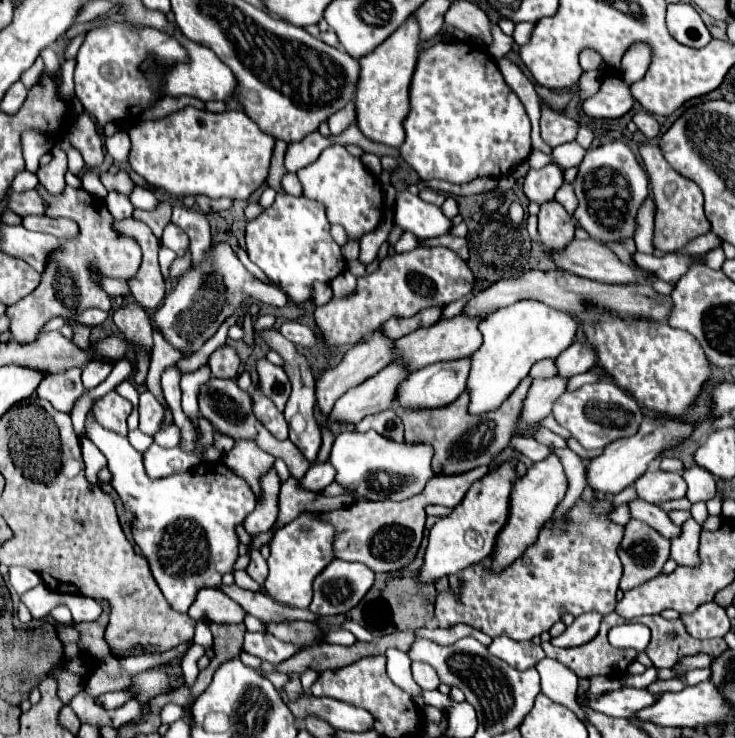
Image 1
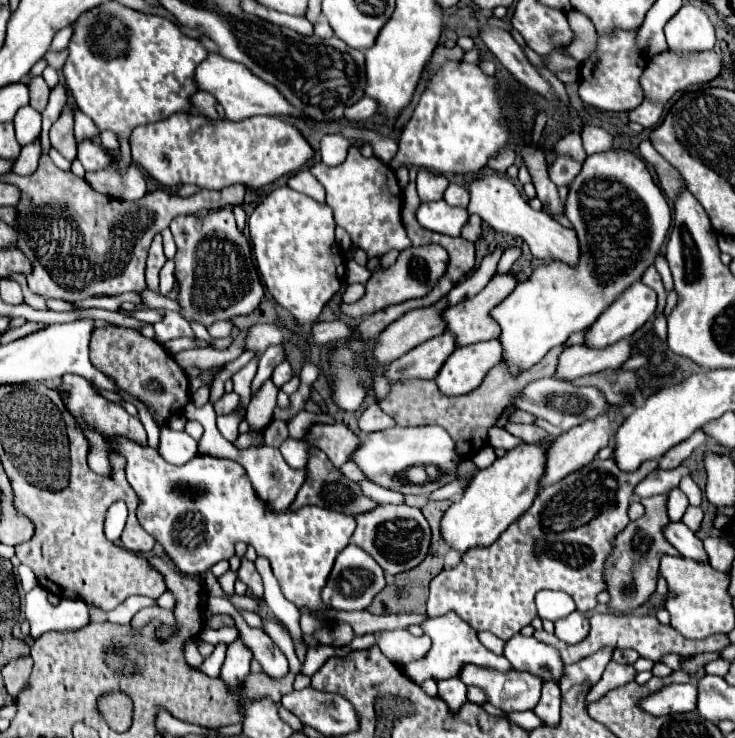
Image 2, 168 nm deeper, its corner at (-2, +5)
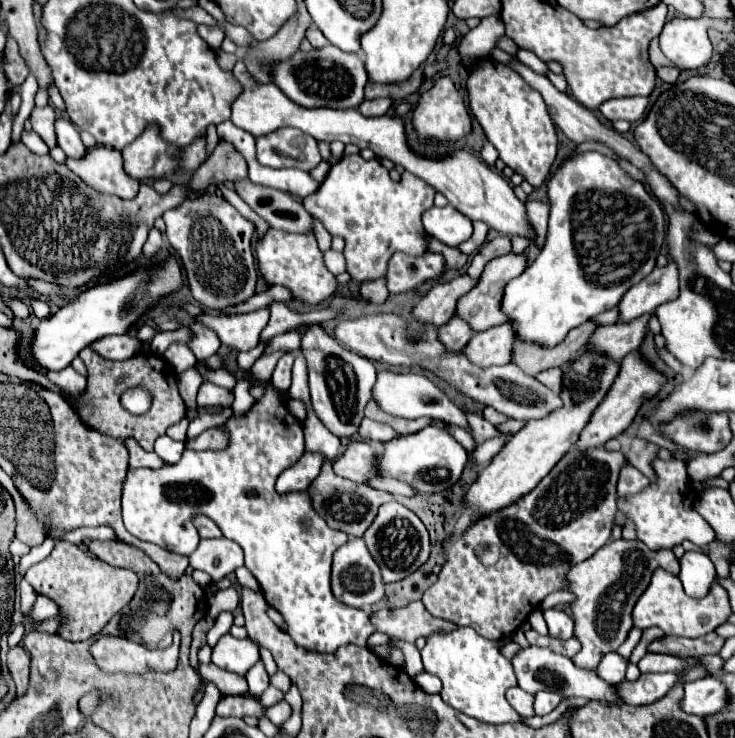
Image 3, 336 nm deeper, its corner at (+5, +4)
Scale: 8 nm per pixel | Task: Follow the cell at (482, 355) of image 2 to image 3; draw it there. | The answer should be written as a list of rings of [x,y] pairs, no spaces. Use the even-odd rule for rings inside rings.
[[[501,323],[493,329],[485,329],[473,335],[463,353],[479,367],[489,365],[505,365],[511,361],[513,343],[517,335],[513,335],[513,323]]]

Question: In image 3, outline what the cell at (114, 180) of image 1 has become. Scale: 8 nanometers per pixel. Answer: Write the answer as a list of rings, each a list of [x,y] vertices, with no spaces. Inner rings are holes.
[[[57,117],[55,135],[57,135],[57,145],[65,151],[67,157],[77,159],[85,155],[85,145],[81,143],[79,131],[73,127],[73,123],[67,117]]]

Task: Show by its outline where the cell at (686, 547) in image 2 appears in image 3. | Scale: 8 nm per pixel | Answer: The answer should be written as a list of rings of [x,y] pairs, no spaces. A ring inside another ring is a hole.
[[[685,553],[681,559],[679,579],[689,597],[695,597],[695,599],[705,597],[717,579],[715,567],[713,567],[709,555]]]

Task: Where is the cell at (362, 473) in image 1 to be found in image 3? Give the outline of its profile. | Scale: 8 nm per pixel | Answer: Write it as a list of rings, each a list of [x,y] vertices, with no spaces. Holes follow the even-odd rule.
[[[425,427],[413,435],[401,435],[393,441],[385,443],[385,453],[377,459],[377,467],[381,469],[383,475],[389,475],[403,483],[409,483],[419,493],[435,493],[435,491],[443,491],[443,489],[451,487],[455,481],[459,481],[467,459],[469,459],[467,451],[447,431],[435,429],[435,427]],[[437,467],[445,467],[449,471],[447,481],[439,481],[439,479],[427,481],[425,479],[425,475]]]

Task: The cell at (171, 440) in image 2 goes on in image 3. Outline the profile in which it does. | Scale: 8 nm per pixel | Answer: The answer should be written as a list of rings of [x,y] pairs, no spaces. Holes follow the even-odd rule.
[[[163,435],[163,437],[159,437],[159,439],[155,441],[155,453],[157,453],[165,463],[169,463],[169,465],[173,465],[173,463],[177,463],[177,461],[181,459],[183,449],[185,449],[185,445],[183,445],[181,441],[173,441],[173,439],[167,437],[167,435]]]

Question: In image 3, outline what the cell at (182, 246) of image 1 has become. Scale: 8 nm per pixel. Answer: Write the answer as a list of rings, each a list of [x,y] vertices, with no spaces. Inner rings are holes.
[[[209,191],[195,193],[189,195],[179,207],[165,211],[163,219],[167,225],[167,239],[173,251],[181,257],[191,293],[201,307],[219,313],[255,293],[257,263],[251,249],[255,225],[227,199]]]

